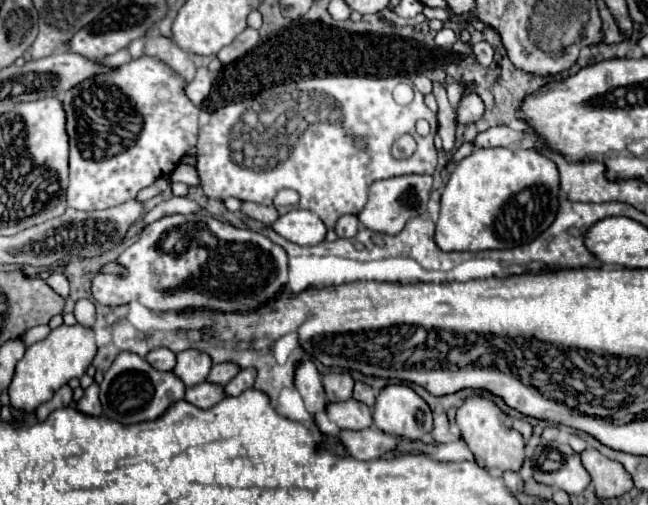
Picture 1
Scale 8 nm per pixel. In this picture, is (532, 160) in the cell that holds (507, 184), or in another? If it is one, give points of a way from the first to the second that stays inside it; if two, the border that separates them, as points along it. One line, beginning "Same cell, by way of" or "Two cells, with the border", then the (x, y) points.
Same cell, by way of (526, 155)

